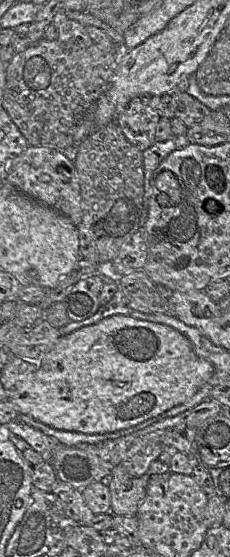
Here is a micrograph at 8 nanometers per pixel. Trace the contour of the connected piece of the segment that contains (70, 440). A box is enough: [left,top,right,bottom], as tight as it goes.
[17,415,150,447]

